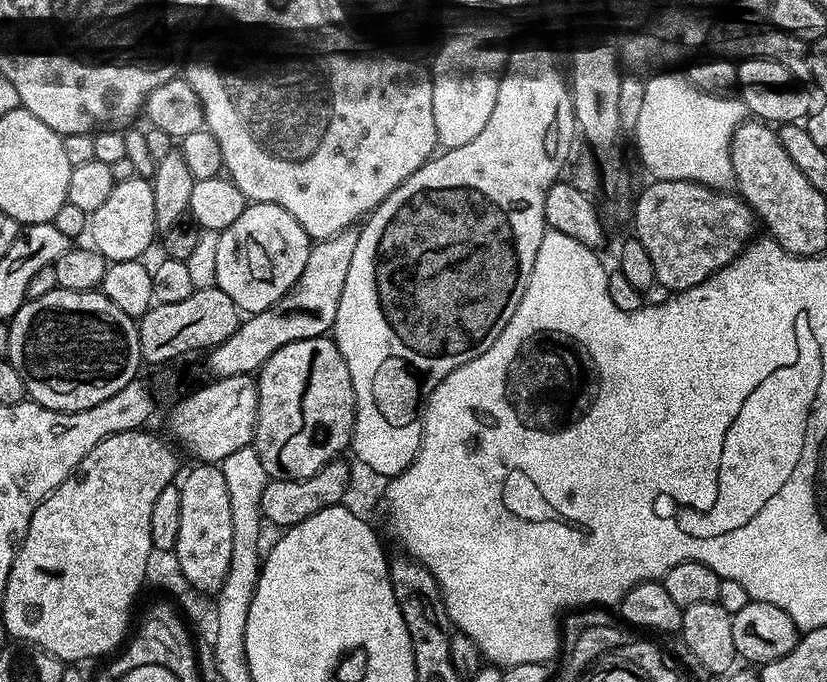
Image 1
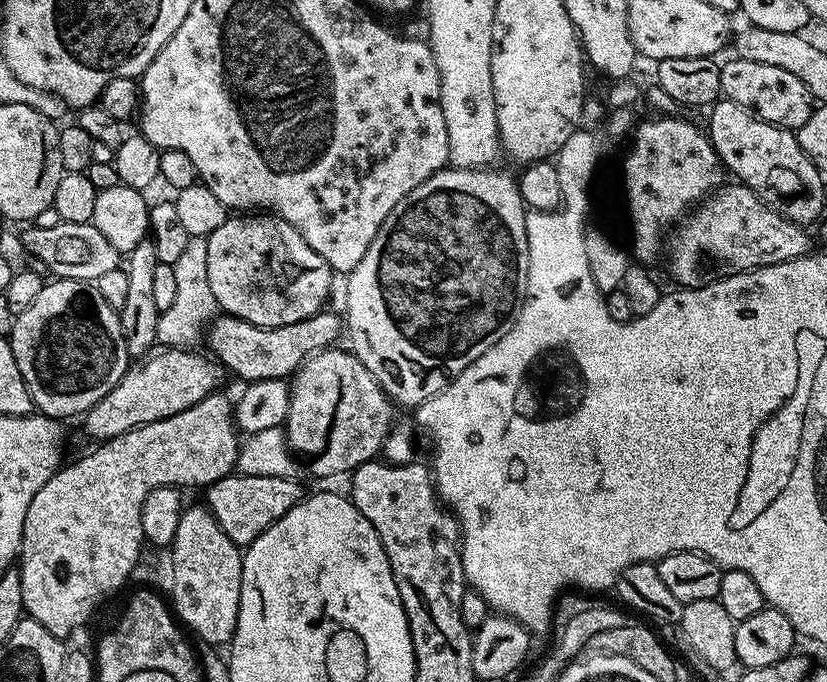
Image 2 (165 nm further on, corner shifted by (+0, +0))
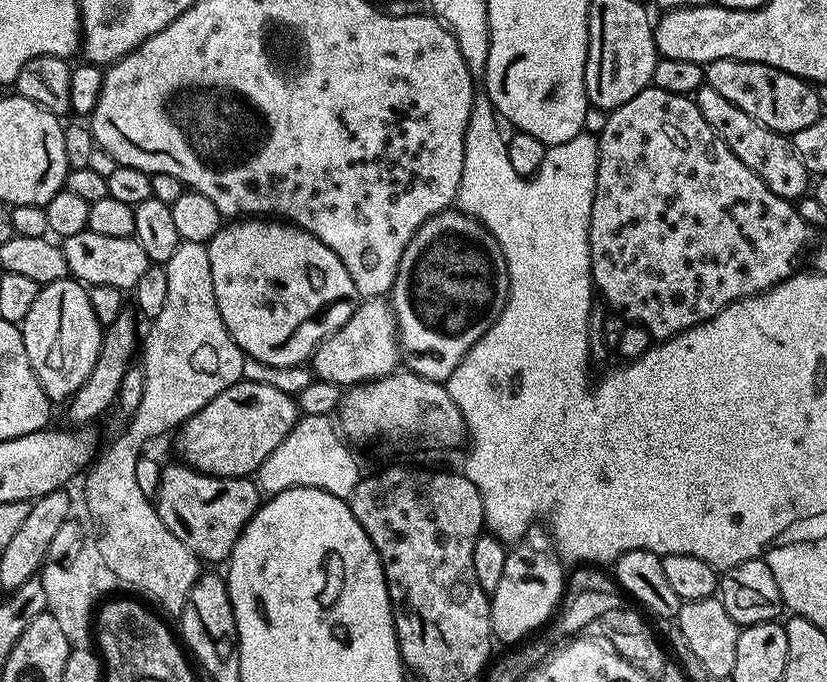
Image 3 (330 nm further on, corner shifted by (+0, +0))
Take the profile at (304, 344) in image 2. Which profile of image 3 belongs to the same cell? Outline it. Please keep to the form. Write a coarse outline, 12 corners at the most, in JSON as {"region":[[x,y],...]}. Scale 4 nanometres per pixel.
{"region":[[387,299],[357,303],[317,346],[315,379],[351,386],[401,360]]}

